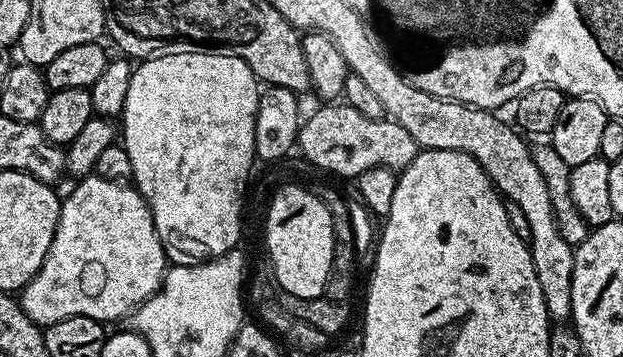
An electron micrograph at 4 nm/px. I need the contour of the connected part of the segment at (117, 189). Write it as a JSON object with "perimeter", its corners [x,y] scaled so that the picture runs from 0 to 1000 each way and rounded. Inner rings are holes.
{"perimeter":[[[156,485],[127,499],[120,513],[125,515],[114,529],[112,549],[100,557],[90,653],[64,754],[32,818],[39,877],[69,922],[109,888],[148,888],[165,910],[177,910],[181,894],[201,882],[204,891],[217,860],[258,810],[270,756],[266,700],[250,653],[241,577],[220,524],[202,507],[164,501]]]}

